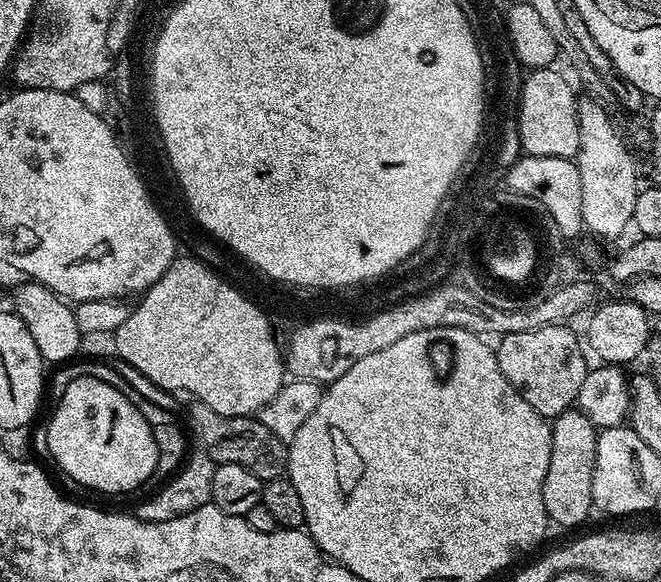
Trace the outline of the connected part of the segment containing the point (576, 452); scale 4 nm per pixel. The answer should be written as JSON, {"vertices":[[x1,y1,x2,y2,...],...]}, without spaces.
{"vertices":[[569,410,555,417,555,419,551,421,550,427,552,429,552,453,550,454,550,466,546,470,546,482,542,486,542,502,546,502,546,514,553,525,561,524,564,528,576,528,591,512,594,512,592,491,594,490,594,458,596,457,596,437,598,435,598,429,595,428,592,423,584,417,584,413,579,410]]}

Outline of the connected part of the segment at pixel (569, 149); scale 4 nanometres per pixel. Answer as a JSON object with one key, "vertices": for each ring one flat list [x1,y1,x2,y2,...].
{"vertices":[[538,68,523,77,518,99,518,127,521,149,529,156,573,159,580,149,580,131,576,121,578,96,566,86,554,68]]}

